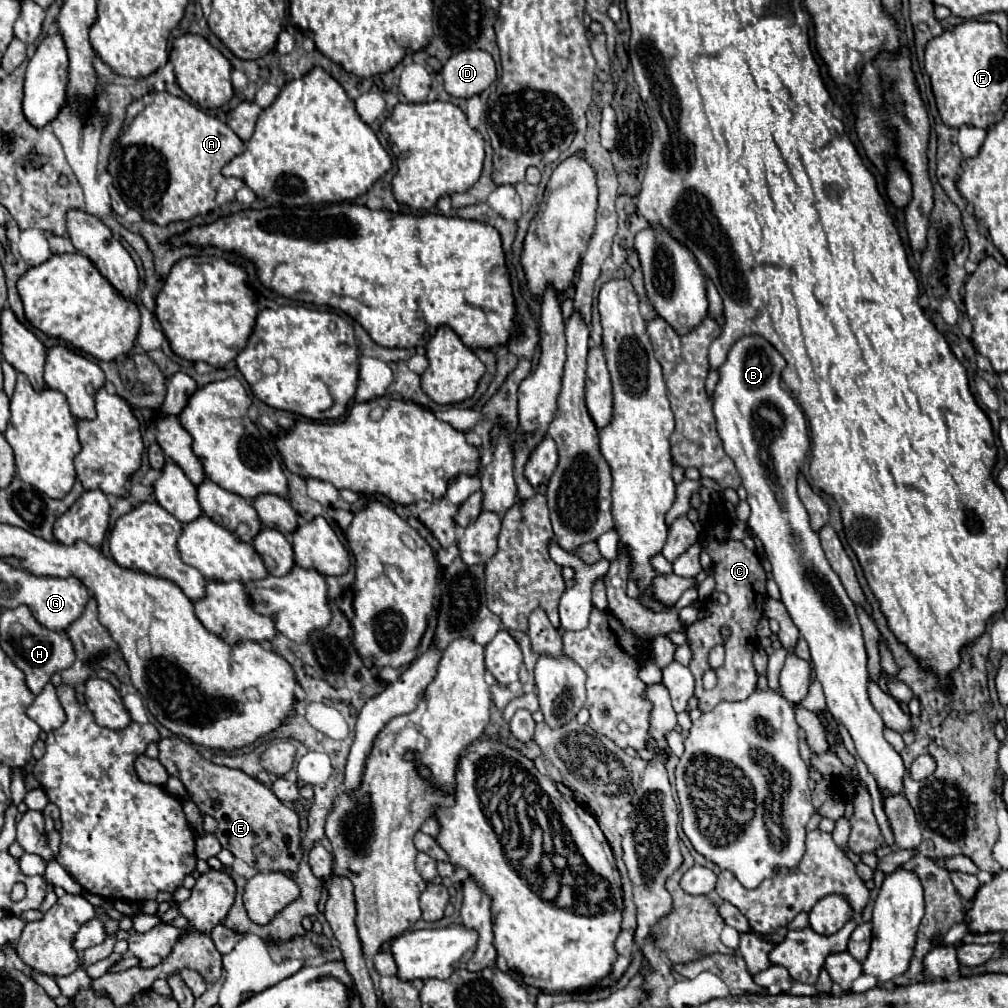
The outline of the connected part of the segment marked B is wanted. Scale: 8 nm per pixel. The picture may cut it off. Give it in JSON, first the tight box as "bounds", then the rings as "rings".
{"bounds":[713,336,903,794],"rings":[[[743,336],[737,340],[719,368],[721,378],[713,392],[717,430],[749,494],[751,516],[747,524],[763,542],[767,560],[773,566],[773,578],[781,590],[781,602],[809,644],[815,674],[827,698],[827,710],[851,734],[857,756],[877,780],[879,792],[903,794],[903,760],[885,740],[885,724],[869,702],[867,652],[855,604],[827,562],[819,534],[809,526],[809,514],[797,494],[797,474],[805,460],[809,438],[803,410],[781,384],[783,368],[783,356],[765,338]]]}

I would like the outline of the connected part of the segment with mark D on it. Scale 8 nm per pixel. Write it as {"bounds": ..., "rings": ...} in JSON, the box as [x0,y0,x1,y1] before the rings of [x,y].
{"bounds":[441,50,497,98],"rings":[[[463,50],[453,54],[441,70],[445,90],[457,98],[481,94],[497,78],[495,60],[485,50]]]}

